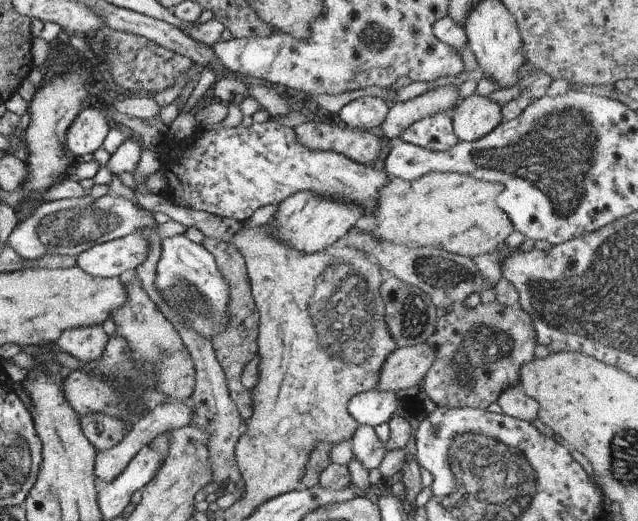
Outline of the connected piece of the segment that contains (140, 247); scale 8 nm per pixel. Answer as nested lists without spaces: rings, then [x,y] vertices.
[[[141,231],[119,237],[101,244],[87,248],[75,257],[76,265],[94,277],[118,277],[125,270],[136,270],[137,267],[144,265],[147,258],[147,240],[143,238]]]

